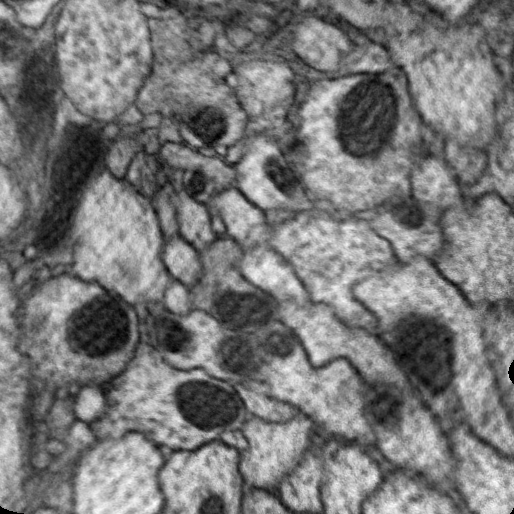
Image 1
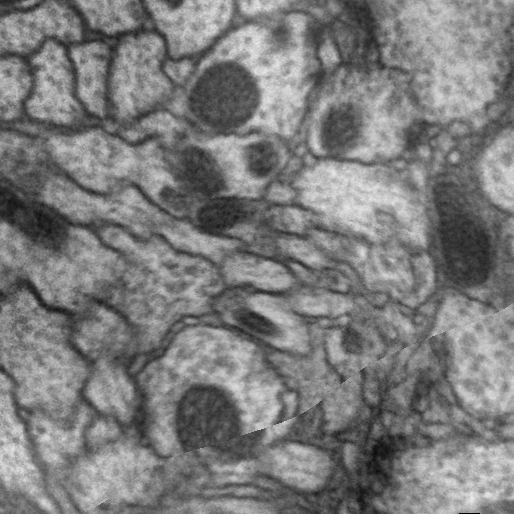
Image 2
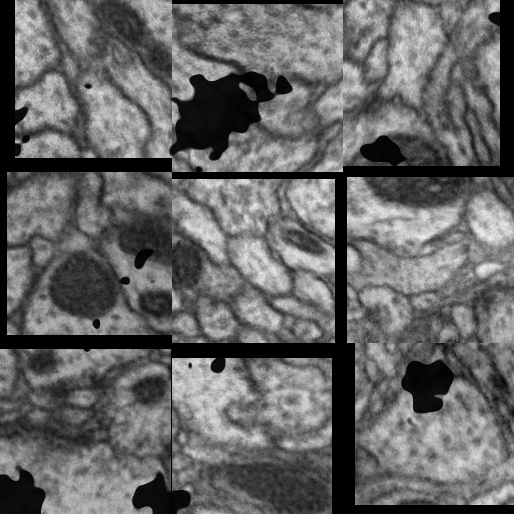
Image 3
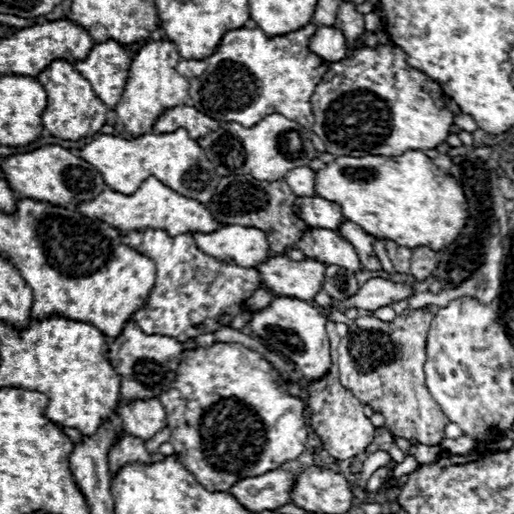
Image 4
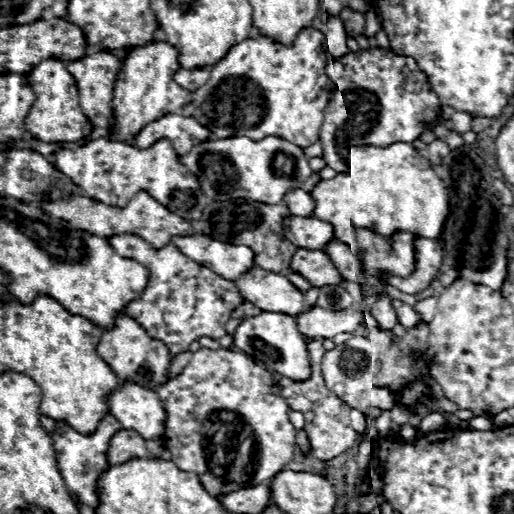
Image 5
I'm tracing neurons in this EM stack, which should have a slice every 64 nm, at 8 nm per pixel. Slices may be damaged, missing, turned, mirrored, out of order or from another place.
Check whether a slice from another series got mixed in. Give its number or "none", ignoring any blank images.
none

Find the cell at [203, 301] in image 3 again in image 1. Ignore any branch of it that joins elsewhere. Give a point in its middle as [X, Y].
[181, 259]

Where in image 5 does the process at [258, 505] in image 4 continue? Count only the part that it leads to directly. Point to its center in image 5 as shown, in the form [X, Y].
[250, 502]

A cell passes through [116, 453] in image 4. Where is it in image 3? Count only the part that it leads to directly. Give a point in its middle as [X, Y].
[375, 65]

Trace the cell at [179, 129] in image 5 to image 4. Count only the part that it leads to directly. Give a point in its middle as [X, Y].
[197, 124]

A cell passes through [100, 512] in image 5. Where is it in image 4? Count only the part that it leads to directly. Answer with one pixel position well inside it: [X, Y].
[160, 508]

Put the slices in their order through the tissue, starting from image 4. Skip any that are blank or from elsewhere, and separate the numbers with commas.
4, 1, 5, 2, 3

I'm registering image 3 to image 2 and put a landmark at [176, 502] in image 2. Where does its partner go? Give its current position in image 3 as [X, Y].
[462, 80]

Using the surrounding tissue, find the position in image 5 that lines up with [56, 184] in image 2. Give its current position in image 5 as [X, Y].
[61, 198]

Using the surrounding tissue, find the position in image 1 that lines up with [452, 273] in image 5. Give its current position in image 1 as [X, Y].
[103, 135]

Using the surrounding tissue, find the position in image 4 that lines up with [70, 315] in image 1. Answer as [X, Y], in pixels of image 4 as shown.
[390, 119]

